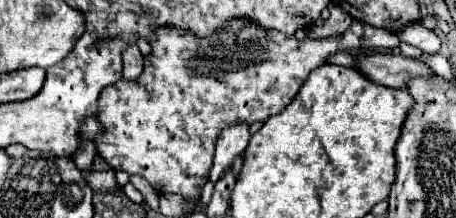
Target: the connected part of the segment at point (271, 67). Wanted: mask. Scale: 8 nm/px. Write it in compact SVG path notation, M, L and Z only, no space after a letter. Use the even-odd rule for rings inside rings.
M232 19L222 29L208 37L196 37L194 33L162 25L152 37L148 37L152 47L150 55L144 57L144 73L136 81L120 79L116 85L106 87L98 99L96 119L100 121L100 131L94 137L98 153L116 171L126 171L128 175L144 177L160 195L178 193L182 197L198 199L214 157L214 143L220 131L234 123L266 121L278 115L296 97L308 73L326 63L330 53L350 51L350 49L394 49L398 47L398 37L392 31L376 29L364 21L354 19L350 29L342 37L328 39L296 39L284 33L266 31L250 19Z

